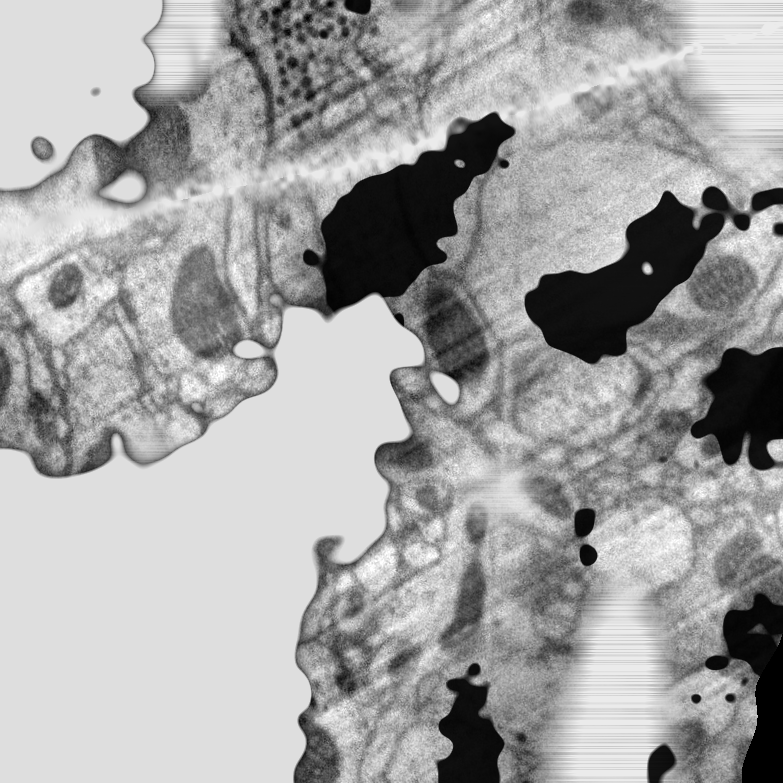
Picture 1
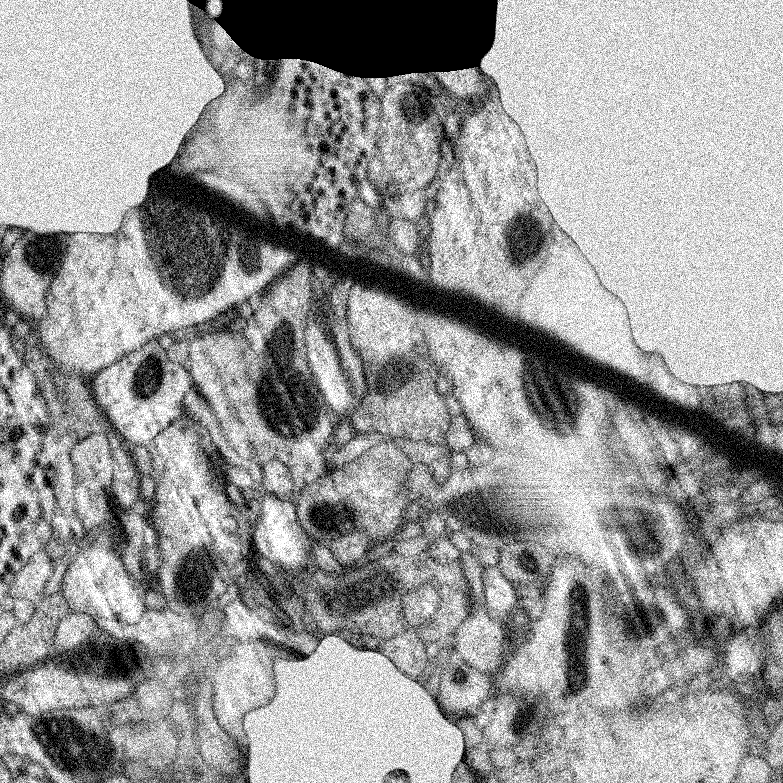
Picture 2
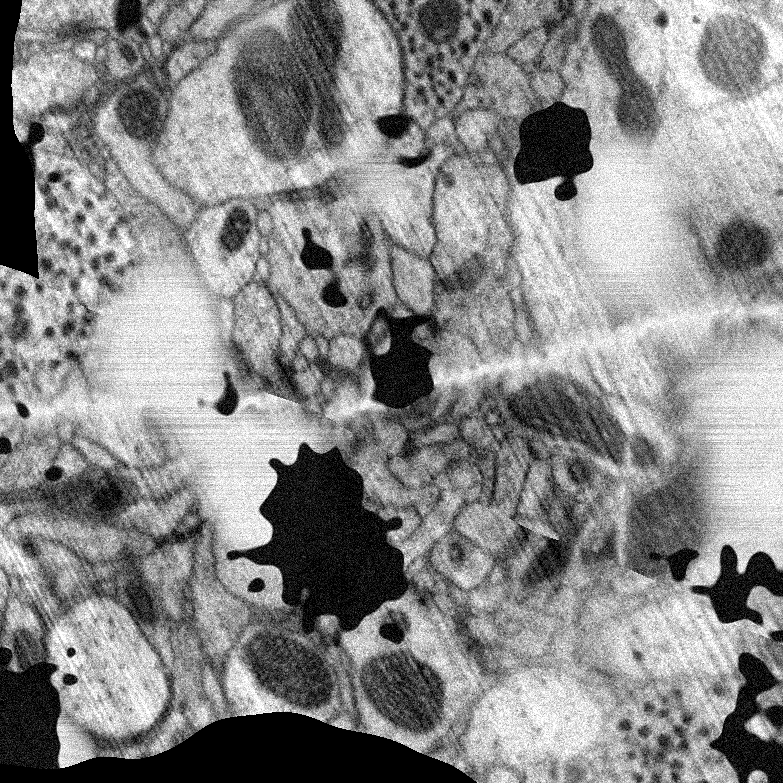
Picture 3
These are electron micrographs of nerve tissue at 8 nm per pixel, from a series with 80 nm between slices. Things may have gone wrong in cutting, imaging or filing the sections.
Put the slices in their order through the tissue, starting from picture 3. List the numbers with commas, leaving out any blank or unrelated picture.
3, 2, 1

